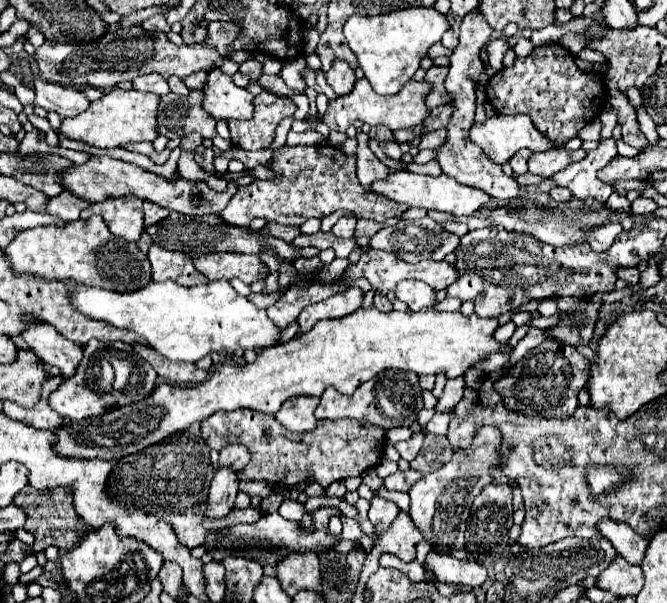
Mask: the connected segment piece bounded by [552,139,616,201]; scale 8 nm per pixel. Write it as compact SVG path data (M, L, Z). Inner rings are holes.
M608 139L598 145L596 151L590 151L586 159L568 165L568 169L556 173L552 181L558 187L568 187L574 197L596 197L598 201L606 201L612 193L612 187L596 177L598 169L602 169L608 161L616 157L616 143L614 139Z

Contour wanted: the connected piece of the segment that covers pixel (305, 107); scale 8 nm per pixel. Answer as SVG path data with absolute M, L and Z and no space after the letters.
M298 94L292 96L291 99L297 106L297 110L294 114L295 119L305 119L309 111L309 100L308 97L304 94Z

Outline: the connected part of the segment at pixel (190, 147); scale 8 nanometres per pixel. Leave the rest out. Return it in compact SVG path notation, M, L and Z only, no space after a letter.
M188 133L188 135L182 137L180 151L182 151L182 153L194 153L200 145L202 145L202 137L200 137L200 133Z

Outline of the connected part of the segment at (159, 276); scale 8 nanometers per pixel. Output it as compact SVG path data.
M152 245L148 251L148 259L152 265L152 281L172 279L184 287L208 283L208 279L194 269L192 259L184 257L184 253L166 251L158 245Z

